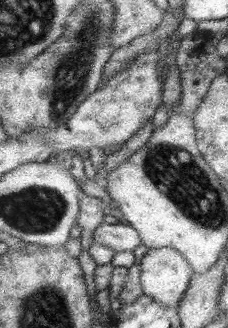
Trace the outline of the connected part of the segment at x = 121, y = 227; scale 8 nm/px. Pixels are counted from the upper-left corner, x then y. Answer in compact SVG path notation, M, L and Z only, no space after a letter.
M104 222L95 232L95 242L114 252L126 252L136 250L143 239L131 225Z

